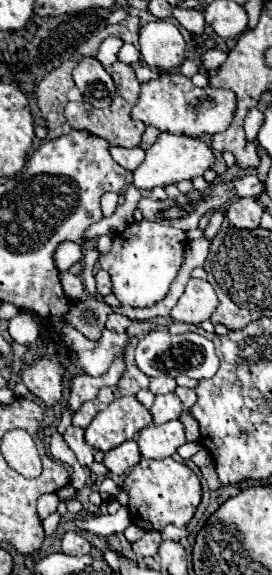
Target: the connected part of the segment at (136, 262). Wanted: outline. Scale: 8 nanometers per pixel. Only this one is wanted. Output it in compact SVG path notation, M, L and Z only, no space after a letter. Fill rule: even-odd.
M149 220L133 222L113 238L111 250L99 256L99 268L109 272L113 282L111 290L121 304L133 308L153 306L169 292L169 286L185 260L187 244L189 238L181 228L169 228Z

